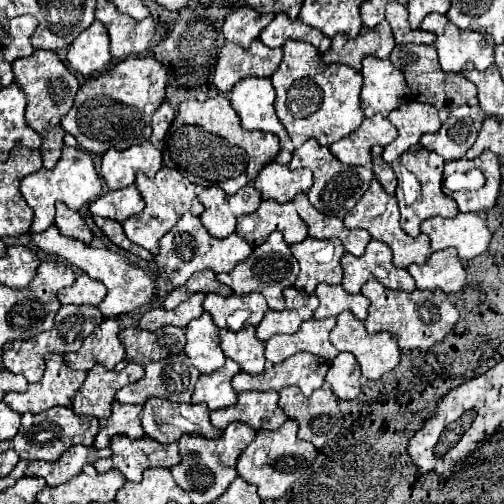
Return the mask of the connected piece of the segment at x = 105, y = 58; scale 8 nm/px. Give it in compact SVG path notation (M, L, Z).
M94 21L68 47L70 67L82 75L90 75L104 69L104 65L108 65L110 59L112 55L110 55L108 31L100 21Z

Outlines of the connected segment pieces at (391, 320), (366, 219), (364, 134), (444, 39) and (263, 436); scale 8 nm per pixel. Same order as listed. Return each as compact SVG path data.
M368 281L362 289L362 295L370 299L370 309L368 317L364 321L368 333L396 333L398 335L398 345L400 349L420 349L426 351L432 345L440 343L452 327L458 323L458 311L450 303L448 295L444 291L390 291L378 281Z
M374 179L368 187L368 191L360 197L360 201L356 203L356 207L346 213L344 217L344 225L348 225L348 229L366 229L374 239L386 243L392 253L394 253L394 265L396 267L408 267L412 263L424 263L426 257L432 253L430 249L430 241L428 241L428 235L420 233L418 237L410 237L402 231L400 227L400 211L398 211L398 203L396 203L396 197L388 195L384 191L384 187Z
M374 115L372 119L364 117L362 125L360 125L356 131L352 131L348 137L332 143L332 145L330 145L330 151L332 151L342 163L346 163L346 165L368 165L370 159L372 159L372 157L370 157L372 145L382 145L382 147L384 147L384 145L392 143L396 137L398 137L398 131L396 131L396 127L394 127L386 117L382 117L382 115Z
M440 13L426 15L420 29L436 33L434 47L438 49L440 67L446 73L462 71L468 61L472 61L476 69L488 69L494 63L494 41L488 33L460 29Z
M288 419L276 431L258 431L256 439L240 455L236 469L240 477L244 477L246 481L258 487L258 495L262 499L278 499L278 497L284 497L290 485L296 479L300 479L300 475L314 463L316 455L318 455L318 449L312 443L298 439L296 421Z

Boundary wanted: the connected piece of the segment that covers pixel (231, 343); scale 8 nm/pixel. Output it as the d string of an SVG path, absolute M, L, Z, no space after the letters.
M244 327L240 331L220 329L220 347L226 357L238 361L242 371L248 373L262 373L266 359L264 359L264 343L256 339L254 327Z

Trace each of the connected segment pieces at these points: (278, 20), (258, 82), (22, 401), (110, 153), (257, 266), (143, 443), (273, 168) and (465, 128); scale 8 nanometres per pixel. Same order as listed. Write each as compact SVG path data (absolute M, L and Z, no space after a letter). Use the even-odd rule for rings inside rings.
M278 13L268 27L262 29L260 41L268 47L282 47L284 41L296 39L296 41L306 41L314 45L320 53L330 49L330 39L324 37L320 31L312 29L310 25L304 25L300 19L290 21L286 13Z
M256 77L242 79L228 93L228 99L234 111L238 113L244 129L274 133L278 135L282 149L294 151L288 131L274 113L274 89L270 79L256 79Z
M48 353L48 367L38 383L30 383L24 393L6 393L4 403L16 413L40 413L58 405L72 407L72 397L82 387L86 371L74 371L64 365L64 355Z
M150 141L140 145L132 145L130 149L118 151L108 149L102 155L102 177L110 189L124 189L134 183L136 173L144 173L146 177L154 177L156 171L162 167L162 155L158 147Z
M274 231L260 247L256 247L252 251L252 255L244 261L240 261L240 265L236 265L230 273L226 275L218 275L220 283L226 283L232 287L232 291L236 295L248 295L252 291L258 291L266 297L268 307L282 311L284 309L284 297L282 291L284 287L292 287L298 275L298 261L292 257L292 251L288 247L288 243L284 241L280 231Z
M116 435L110 441L110 449L112 449L112 457L96 461L94 467L100 473L118 469L128 481L140 481L142 473L150 467L170 469L180 463L180 453L176 443L162 445L150 437L128 439L126 435Z
M272 161L254 179L254 187L260 191L262 199L276 199L278 203L286 203L292 201L296 193L308 193L312 187L312 171L292 171L288 165Z
M448 117L436 133L422 135L420 143L426 149L438 153L444 161L452 161L466 157L466 151L474 145L476 137L478 129L472 119Z

